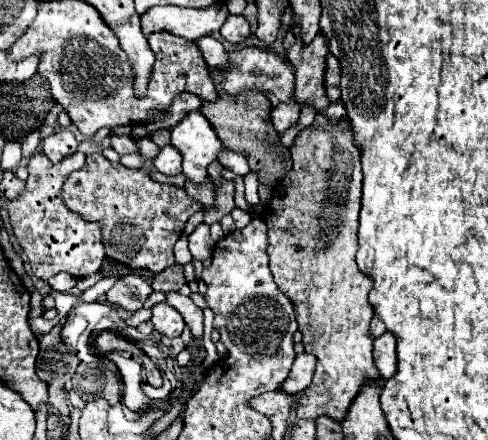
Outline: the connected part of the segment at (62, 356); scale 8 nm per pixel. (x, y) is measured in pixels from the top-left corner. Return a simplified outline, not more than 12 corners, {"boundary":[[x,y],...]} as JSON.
{"boundary":[[63,322],[39,336],[37,376],[69,424],[65,376],[79,358],[61,344]]}

